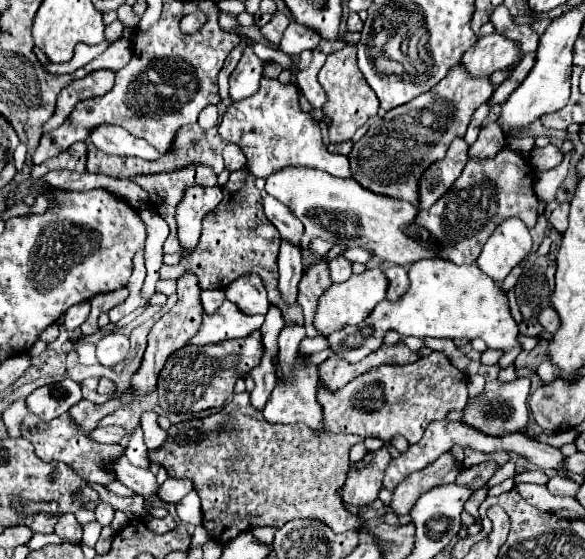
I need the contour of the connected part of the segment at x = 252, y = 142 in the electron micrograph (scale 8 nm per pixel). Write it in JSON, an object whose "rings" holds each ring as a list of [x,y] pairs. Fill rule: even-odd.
{"rings":[[[262,78],[258,94],[240,102],[232,102],[228,106],[218,132],[226,142],[238,144],[244,150],[248,158],[246,164],[258,178],[270,176],[270,172],[278,172],[278,168],[288,166],[318,168],[338,178],[350,178],[348,156],[330,154],[326,150],[320,134],[320,122],[300,108],[298,98],[298,88],[292,82],[282,84],[272,78]]]}

